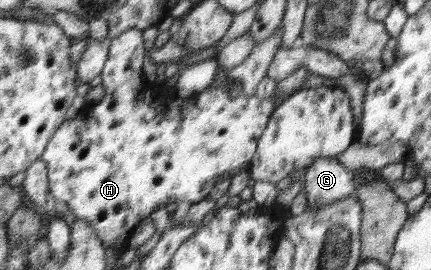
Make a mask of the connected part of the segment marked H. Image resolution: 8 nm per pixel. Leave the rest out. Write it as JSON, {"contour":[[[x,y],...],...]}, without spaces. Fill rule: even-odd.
{"contour":[[[130,29],[128,32],[121,33],[120,36],[111,40],[109,47],[108,61],[104,63],[100,77],[102,77],[102,85],[104,86],[104,97],[90,106],[85,106],[79,114],[70,120],[66,120],[56,132],[53,133],[52,139],[49,141],[49,145],[45,148],[43,155],[40,157],[47,163],[47,178],[49,179],[49,191],[54,197],[55,201],[64,201],[68,205],[70,211],[74,213],[76,220],[87,221],[92,229],[95,230],[96,235],[102,241],[105,249],[115,249],[120,251],[125,243],[128,243],[126,239],[130,237],[132,229],[142,221],[146,219],[150,213],[154,213],[158,207],[165,207],[167,203],[178,203],[181,199],[192,199],[193,202],[199,202],[209,197],[210,191],[218,177],[223,173],[241,172],[246,170],[246,165],[250,167],[250,163],[253,160],[253,155],[257,151],[257,144],[260,141],[260,137],[263,135],[265,128],[267,127],[272,113],[276,111],[275,105],[275,92],[271,97],[266,99],[260,99],[258,94],[246,95],[243,91],[240,91],[236,98],[230,98],[227,92],[226,86],[219,86],[218,84],[210,84],[206,89],[191,95],[189,98],[178,97],[166,105],[160,105],[156,103],[153,98],[142,99],[142,89],[144,89],[144,83],[142,83],[142,61],[144,61],[144,49],[145,45],[142,45],[142,30]]]}

